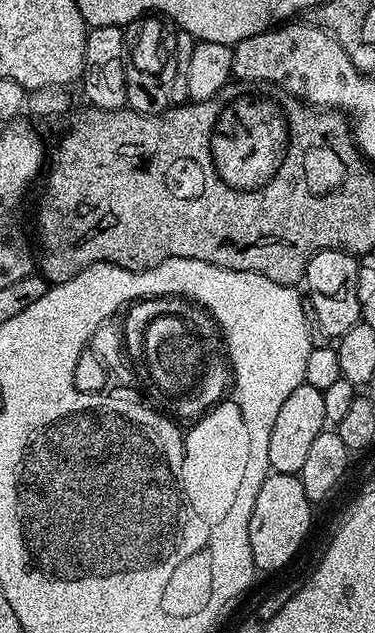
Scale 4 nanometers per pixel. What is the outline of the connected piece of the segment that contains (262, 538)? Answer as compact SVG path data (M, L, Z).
M268 473L267 479L263 481L257 492L257 500L249 516L249 548L253 552L256 571L279 570L294 560L295 553L302 548L303 541L311 530L311 510L313 503L305 496L305 488L296 475Z

